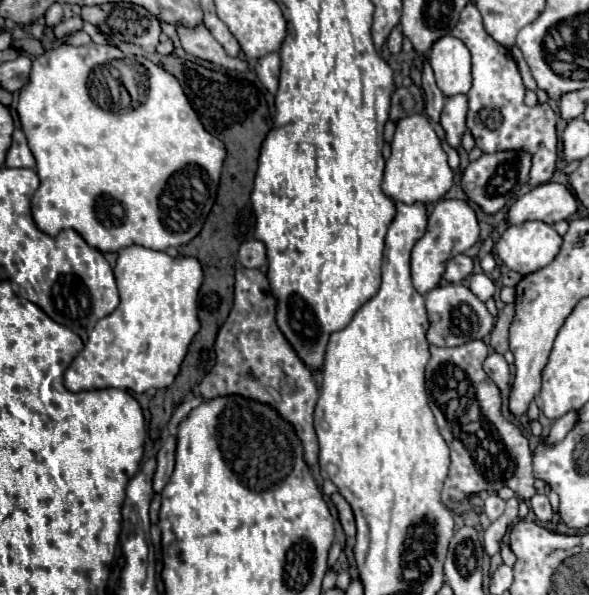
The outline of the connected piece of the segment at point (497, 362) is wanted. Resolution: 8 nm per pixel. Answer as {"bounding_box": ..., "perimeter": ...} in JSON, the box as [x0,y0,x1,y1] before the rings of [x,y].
{"bounding_box":[484,352,510,390],"perimeter":[[[496,352],[490,354],[486,358],[486,362],[484,362],[484,370],[500,390],[510,386],[510,368],[508,368],[508,364],[506,364],[502,354],[496,354]]]}

